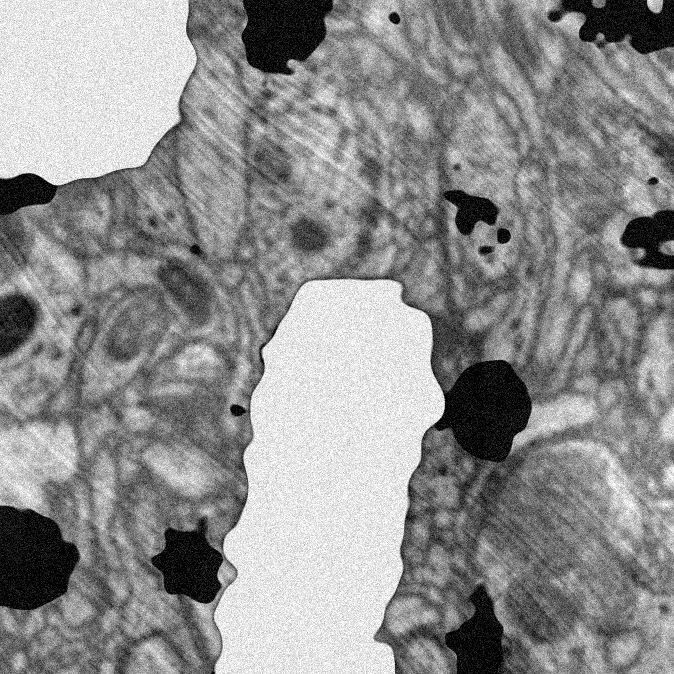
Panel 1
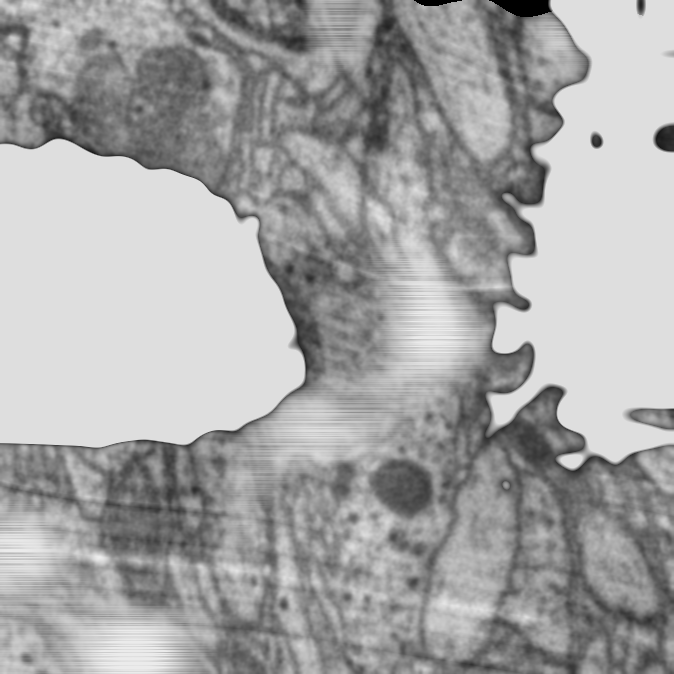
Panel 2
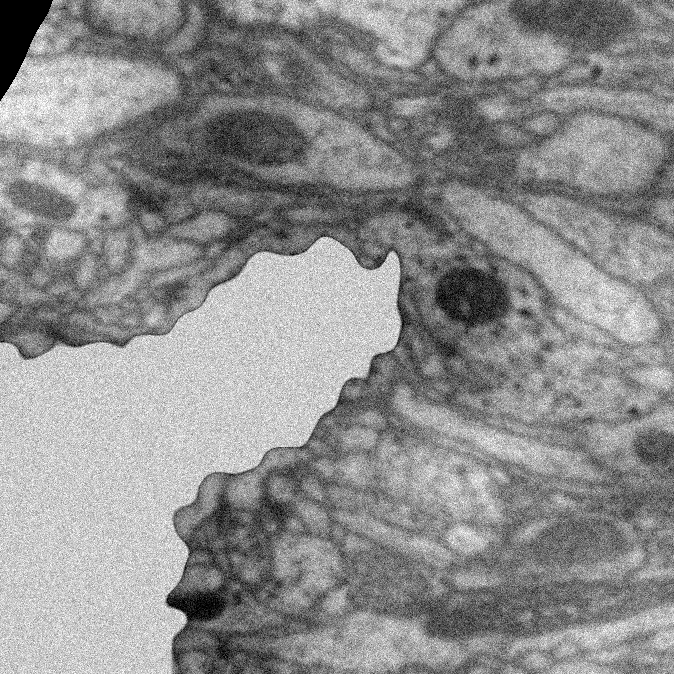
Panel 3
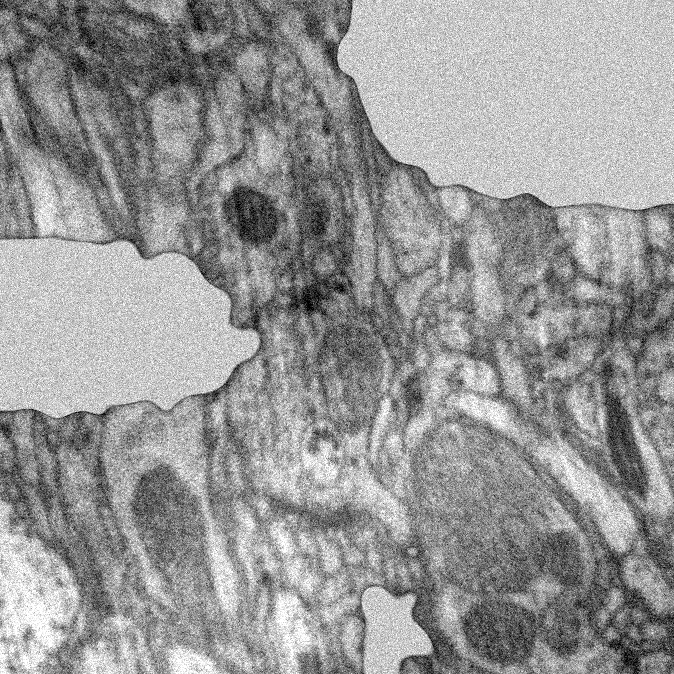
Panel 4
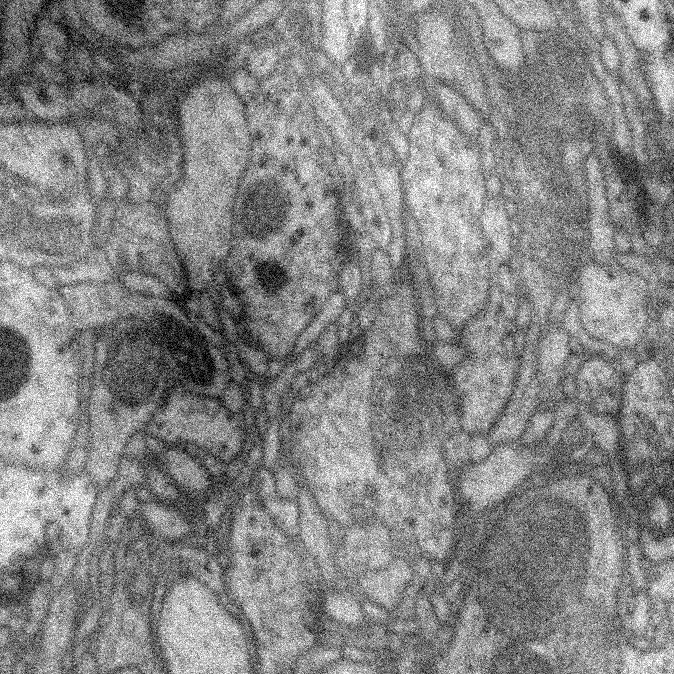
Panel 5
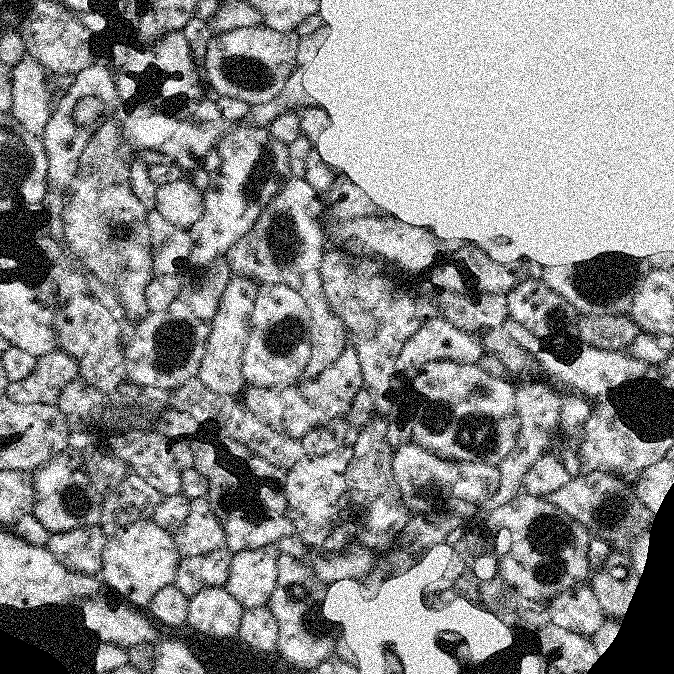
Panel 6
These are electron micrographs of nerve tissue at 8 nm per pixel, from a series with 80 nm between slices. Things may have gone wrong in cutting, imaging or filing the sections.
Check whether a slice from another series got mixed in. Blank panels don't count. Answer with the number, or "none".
6

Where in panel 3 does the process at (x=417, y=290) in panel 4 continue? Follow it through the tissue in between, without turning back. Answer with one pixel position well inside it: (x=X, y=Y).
(x=349, y=438)

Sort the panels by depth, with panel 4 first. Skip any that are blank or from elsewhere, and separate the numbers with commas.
4, 3, 2, 1, 5

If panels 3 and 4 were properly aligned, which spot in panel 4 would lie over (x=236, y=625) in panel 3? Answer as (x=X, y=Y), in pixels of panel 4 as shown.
(x=625, y=359)

